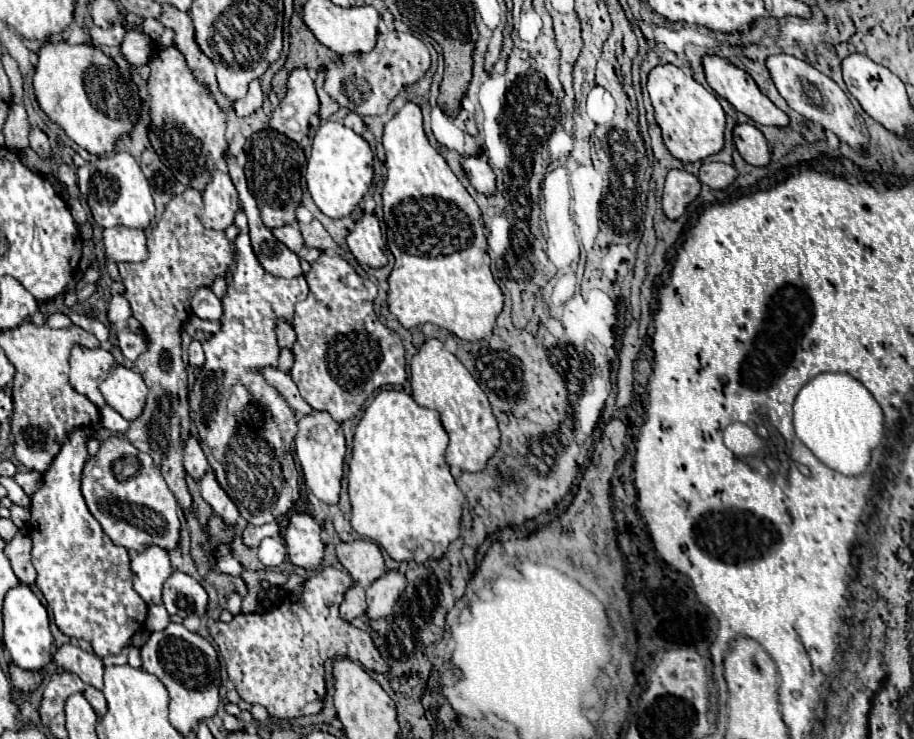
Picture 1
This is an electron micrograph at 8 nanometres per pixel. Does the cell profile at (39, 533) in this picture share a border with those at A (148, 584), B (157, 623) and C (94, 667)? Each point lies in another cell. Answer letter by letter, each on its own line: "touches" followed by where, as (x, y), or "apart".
A: touches (131, 582)
B: touches (146, 617)
C: touches (96, 655)

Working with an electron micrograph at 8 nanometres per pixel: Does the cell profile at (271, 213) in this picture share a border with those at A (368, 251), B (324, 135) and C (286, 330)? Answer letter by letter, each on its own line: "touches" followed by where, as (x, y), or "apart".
A: apart
B: touches (303, 166)
C: apart

